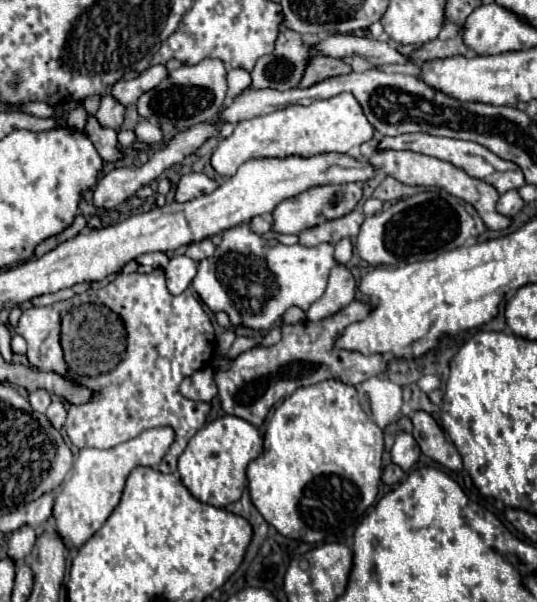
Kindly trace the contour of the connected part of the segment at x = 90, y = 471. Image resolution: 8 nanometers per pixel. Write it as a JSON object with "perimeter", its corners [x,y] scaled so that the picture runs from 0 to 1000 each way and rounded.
{"perimeter":[[[289,709],[263,716],[255,726],[222,736],[207,746],[151,746],[140,762],[132,792],[114,806],[102,826],[102,882],[117,895],[128,895],[136,909],[151,909],[199,865],[199,859],[222,836],[233,796],[244,786],[244,779],[251,779],[255,772],[292,776],[322,733],[326,716],[318,709]]]}

